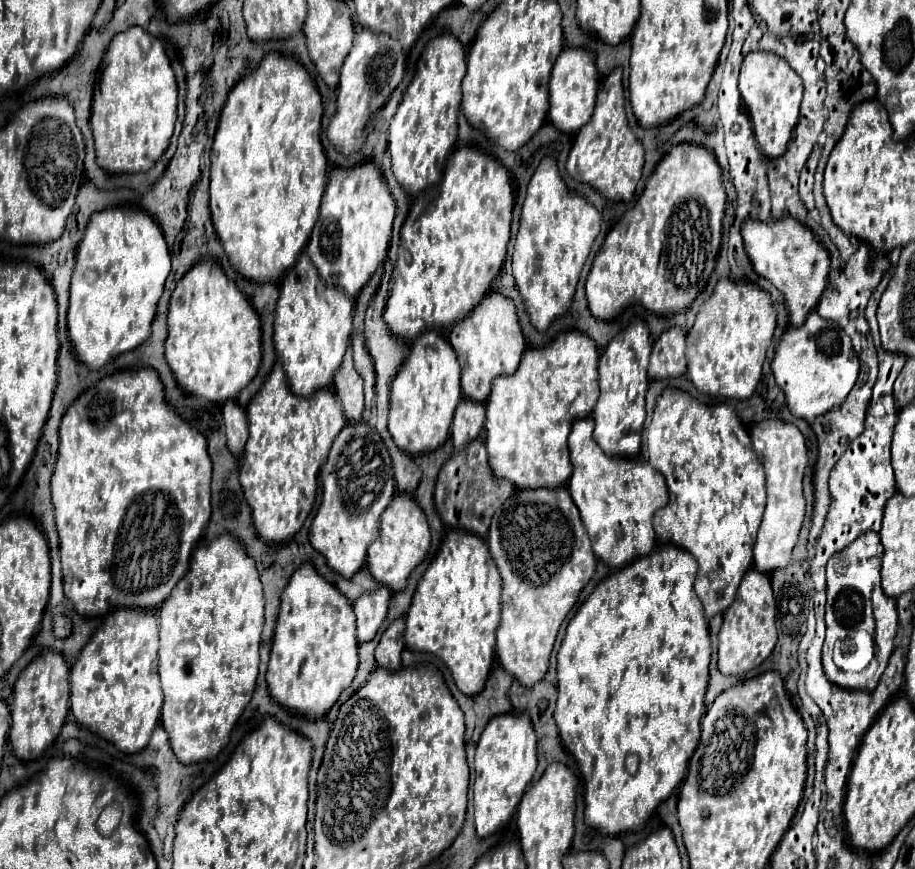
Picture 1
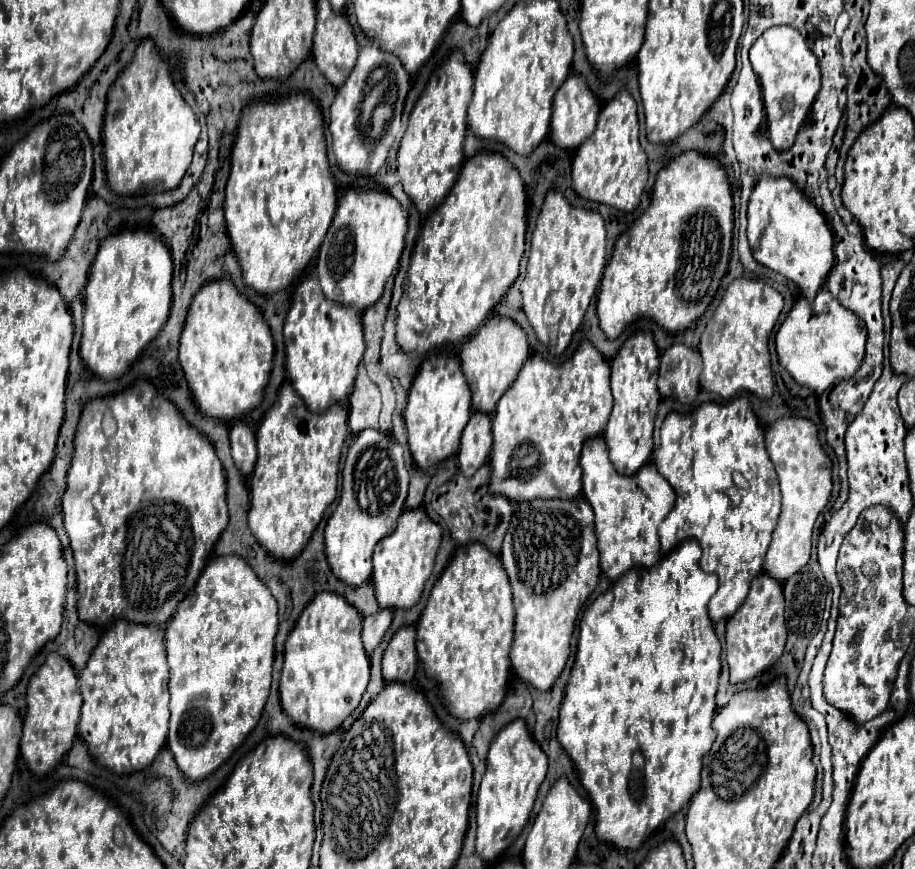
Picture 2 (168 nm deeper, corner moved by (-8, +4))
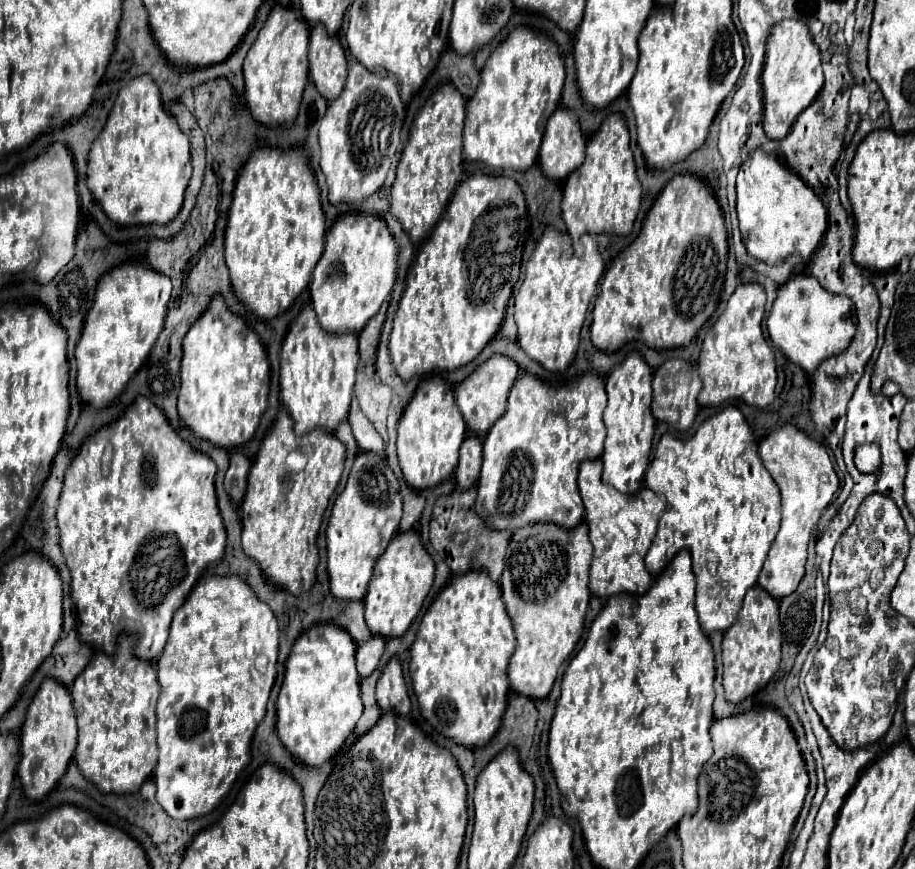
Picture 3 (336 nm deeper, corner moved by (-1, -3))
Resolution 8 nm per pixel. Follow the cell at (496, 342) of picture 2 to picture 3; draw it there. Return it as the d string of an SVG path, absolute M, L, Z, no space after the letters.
M492 355L486 363L482 363L470 377L466 377L456 387L456 403L468 425L468 431L472 431L478 437L484 437L490 431L494 421L500 419L506 411L506 399L516 377L518 377L518 367L514 367L510 359L502 359L502 355Z

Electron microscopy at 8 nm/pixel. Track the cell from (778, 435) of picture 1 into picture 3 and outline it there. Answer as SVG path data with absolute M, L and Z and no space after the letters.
M782 425L762 439L758 455L782 493L782 525L770 547L758 585L774 595L774 599L782 599L798 589L806 573L806 549L812 529L818 525L822 511L838 491L840 479L826 449L794 425Z

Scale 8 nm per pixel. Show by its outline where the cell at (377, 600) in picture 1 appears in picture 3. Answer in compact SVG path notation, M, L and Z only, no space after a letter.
M372 637L366 643L358 645L356 667L358 667L358 673L362 679L378 669L382 653L384 653L384 639L382 637Z

